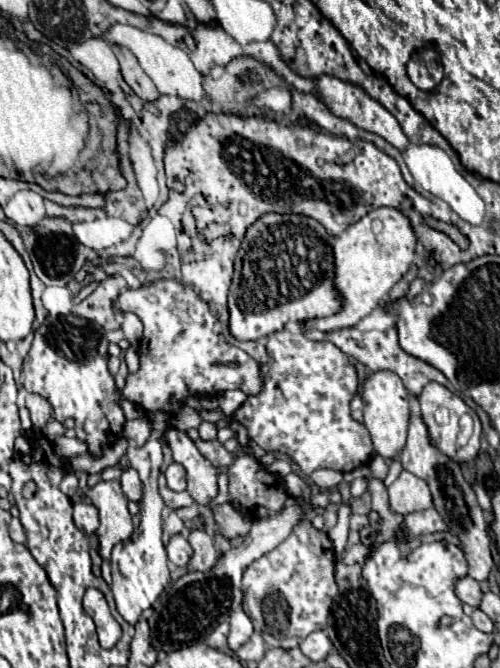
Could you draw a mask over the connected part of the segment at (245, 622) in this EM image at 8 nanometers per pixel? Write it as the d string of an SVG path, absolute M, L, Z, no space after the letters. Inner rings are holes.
M243 610L235 612L235 614L229 618L229 622L231 622L229 648L235 652L239 646L243 646L243 644L251 638L251 634L253 634L253 624L251 624L251 618L249 618Z

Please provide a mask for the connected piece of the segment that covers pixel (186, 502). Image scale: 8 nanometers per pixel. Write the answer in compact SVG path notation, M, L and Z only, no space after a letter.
M160 473L159 475L159 494L161 498L165 500L165 506L171 508L171 510L177 510L181 506L191 506L193 500L187 492L173 492L167 488L167 482L165 482L165 476Z

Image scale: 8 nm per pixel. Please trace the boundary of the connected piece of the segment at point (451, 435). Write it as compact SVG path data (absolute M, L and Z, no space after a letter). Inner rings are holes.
M431 382L431 384L427 384L427 386L423 388L423 392L419 394L419 402L421 402L423 422L425 422L427 428L429 428L431 442L433 442L443 454L451 456L453 460L457 460L457 462L461 462L461 464L473 460L473 458L479 454L479 450L481 450L481 446L479 446L481 422L479 422L479 418L477 418L477 414L475 414L459 396L455 396L451 390L447 390L447 388L441 386L439 382ZM461 414L471 414L473 424L475 424L473 436L469 438L469 442L467 442L465 446L459 446L459 442L457 442L457 434L459 434L459 416L461 416Z

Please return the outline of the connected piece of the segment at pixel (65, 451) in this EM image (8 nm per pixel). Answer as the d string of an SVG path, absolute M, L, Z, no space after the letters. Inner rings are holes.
M65 436L55 440L55 448L57 448L57 454L61 454L63 458L75 458L87 452L87 444L83 444L83 440L65 438Z

